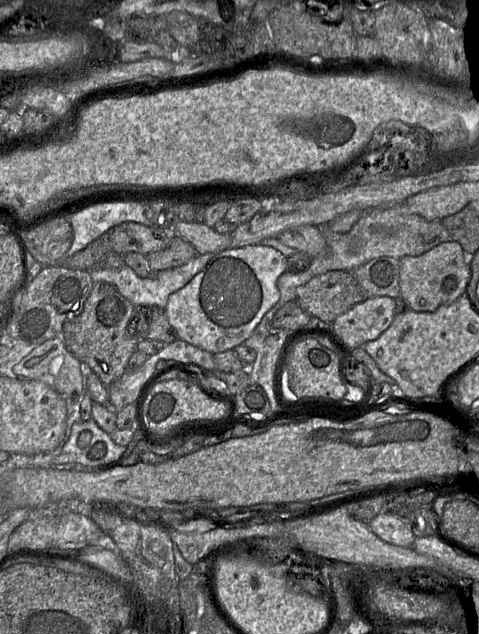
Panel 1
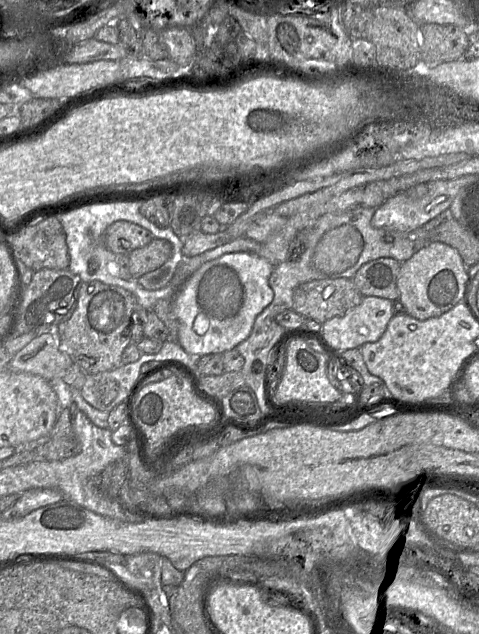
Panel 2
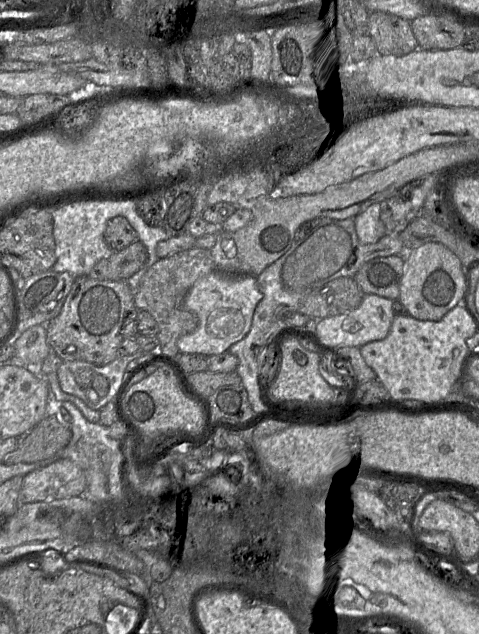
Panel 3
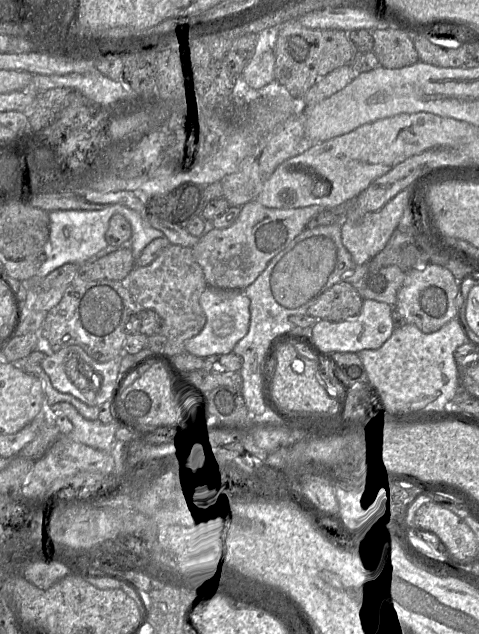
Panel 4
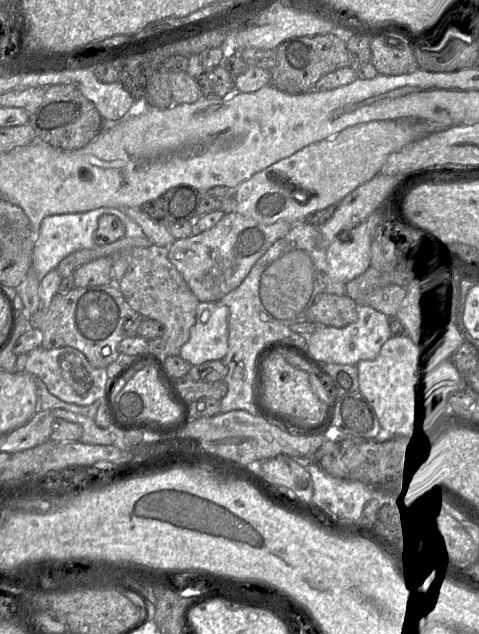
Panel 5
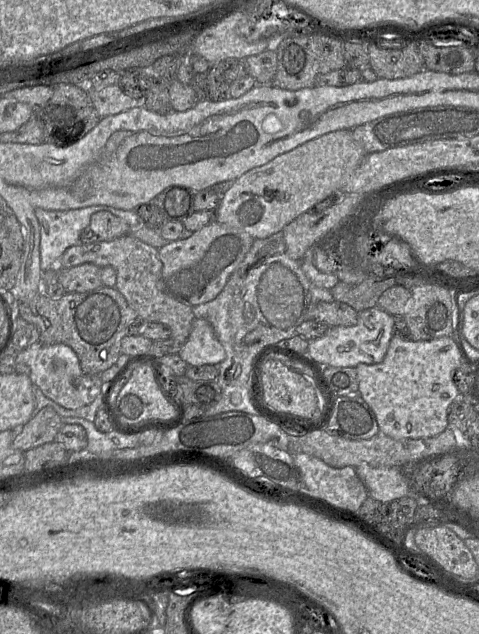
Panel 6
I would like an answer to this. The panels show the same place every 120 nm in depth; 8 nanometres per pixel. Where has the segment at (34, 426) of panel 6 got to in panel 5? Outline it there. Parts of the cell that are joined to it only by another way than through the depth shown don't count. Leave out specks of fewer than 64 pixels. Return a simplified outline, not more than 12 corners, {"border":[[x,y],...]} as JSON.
{"border":[[37,410],[2,437],[1,451],[13,454],[50,439],[53,410]]}

